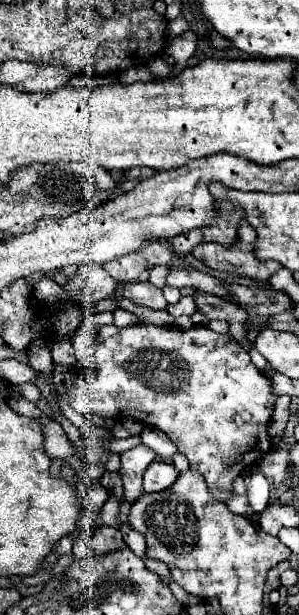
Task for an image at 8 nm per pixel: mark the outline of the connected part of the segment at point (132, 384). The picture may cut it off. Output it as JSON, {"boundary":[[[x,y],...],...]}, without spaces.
{"boundary":[[[136,323],[126,329],[106,325],[100,329],[100,341],[94,353],[96,369],[92,373],[80,367],[76,369],[74,387],[70,391],[72,407],[82,415],[112,419],[130,417],[142,425],[164,431],[178,451],[188,457],[190,467],[204,475],[214,499],[226,501],[234,493],[234,479],[238,479],[244,469],[258,465],[272,449],[272,437],[268,435],[268,425],[276,403],[272,379],[256,369],[250,355],[234,341],[230,333],[216,333],[210,327],[200,325],[190,329],[144,323]]]}

